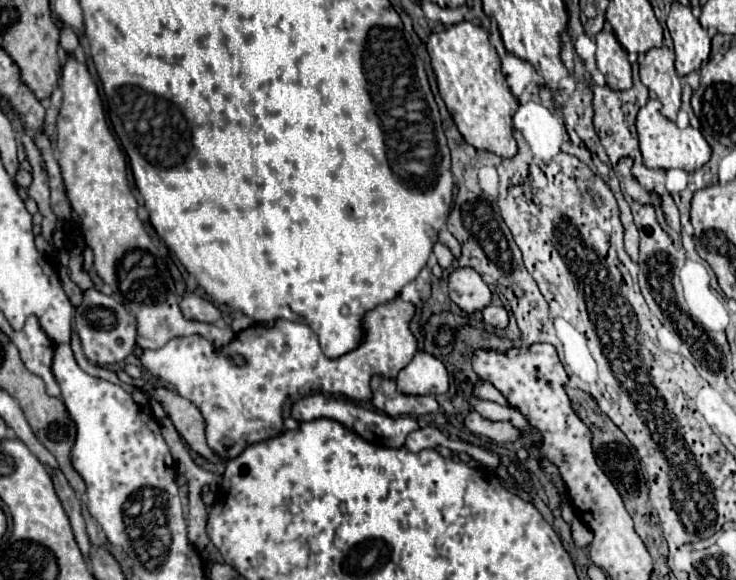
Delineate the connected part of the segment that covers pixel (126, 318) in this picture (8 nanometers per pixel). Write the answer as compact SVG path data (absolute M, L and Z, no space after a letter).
M97 289L83 291L81 305L75 309L75 329L79 333L85 357L101 367L123 361L135 347L135 337L137 337L135 319L121 303L117 303L109 295L103 295Z

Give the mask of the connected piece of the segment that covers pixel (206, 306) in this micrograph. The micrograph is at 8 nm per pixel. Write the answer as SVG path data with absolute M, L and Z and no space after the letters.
M187 293L181 303L181 313L185 315L185 319L193 319L193 321L203 321L203 323L215 323L221 319L221 311L207 299L197 297L193 293Z

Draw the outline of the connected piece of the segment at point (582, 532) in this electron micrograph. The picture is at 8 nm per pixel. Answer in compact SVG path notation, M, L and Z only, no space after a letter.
M573 519L573 541L577 547L587 547L593 539L593 533L581 523L581 519Z

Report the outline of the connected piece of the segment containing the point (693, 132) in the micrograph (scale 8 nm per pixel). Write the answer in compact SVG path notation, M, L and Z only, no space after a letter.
M651 97L645 107L637 113L637 135L639 135L639 147L643 155L643 163L649 169L683 169L685 173L693 173L701 169L709 157L711 157L711 147L701 135L699 129L685 127L679 129L673 121L661 115L661 103L659 99Z

